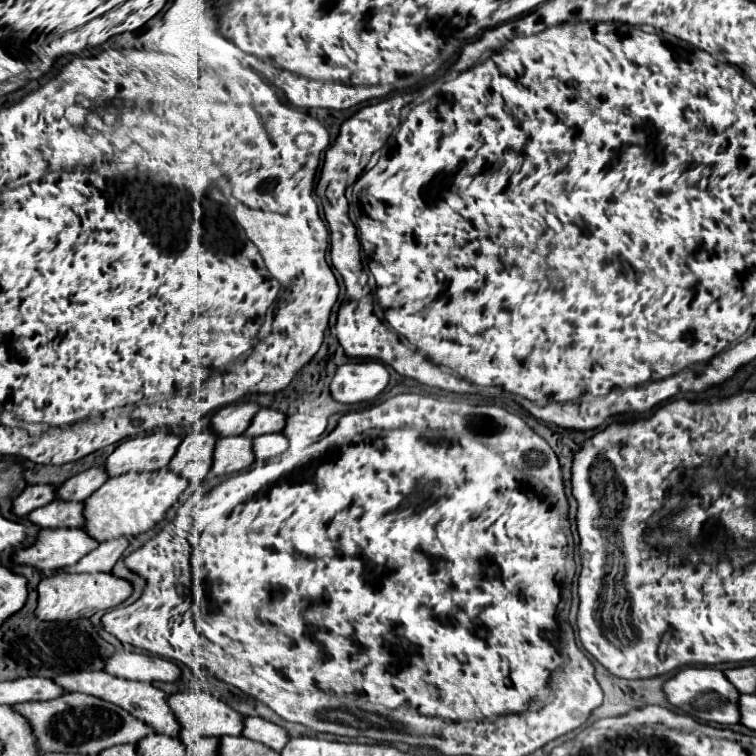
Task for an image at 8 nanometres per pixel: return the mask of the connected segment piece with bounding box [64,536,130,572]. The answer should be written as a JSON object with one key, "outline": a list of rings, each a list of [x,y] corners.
{"outline":[[[118,536],[112,540],[104,540],[94,548],[90,554],[86,554],[76,566],[64,568],[64,572],[108,572],[124,552],[124,548],[130,544],[130,538]]]}

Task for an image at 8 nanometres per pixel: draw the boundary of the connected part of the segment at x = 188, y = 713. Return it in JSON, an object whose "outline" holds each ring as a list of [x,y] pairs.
{"outline":[[[202,690],[172,694],[172,706],[178,722],[186,728],[180,738],[196,740],[198,736],[240,736],[244,730],[244,716],[232,710],[226,702]]]}

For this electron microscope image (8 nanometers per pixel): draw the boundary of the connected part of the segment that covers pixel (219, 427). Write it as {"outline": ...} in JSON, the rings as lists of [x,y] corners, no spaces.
{"outline":[[[234,402],[230,406],[224,406],[216,412],[212,418],[212,430],[218,432],[218,436],[232,436],[232,434],[244,434],[250,426],[254,414],[258,412],[260,404],[256,402]]]}

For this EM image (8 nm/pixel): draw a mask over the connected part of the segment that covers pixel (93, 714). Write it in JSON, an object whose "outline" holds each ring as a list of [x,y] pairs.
{"outline":[[[64,694],[46,702],[24,702],[16,706],[16,710],[20,710],[20,714],[32,722],[40,750],[44,752],[100,754],[102,750],[118,744],[136,744],[154,732],[146,722],[138,720],[124,708],[90,694]]]}

